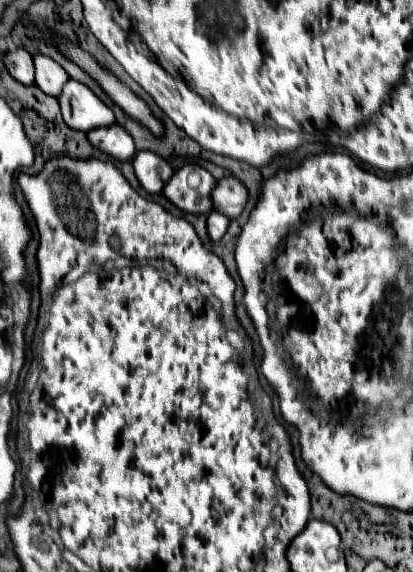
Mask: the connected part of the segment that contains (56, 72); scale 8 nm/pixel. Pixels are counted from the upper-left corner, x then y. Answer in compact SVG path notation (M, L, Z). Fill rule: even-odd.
M34 56L34 68L36 68L36 88L40 88L48 96L60 96L62 86L68 82L68 74L48 56Z

